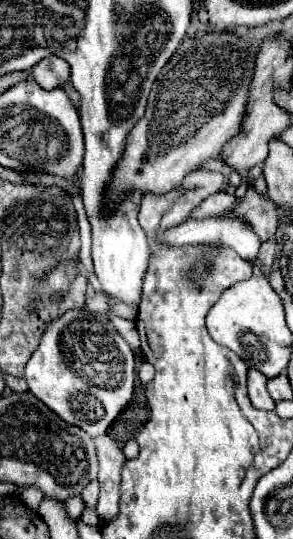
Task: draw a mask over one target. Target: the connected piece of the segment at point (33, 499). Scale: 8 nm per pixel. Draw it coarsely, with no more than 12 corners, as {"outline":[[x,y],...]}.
{"outline":[[19,488],[29,508],[39,508],[43,492],[39,488]]}

